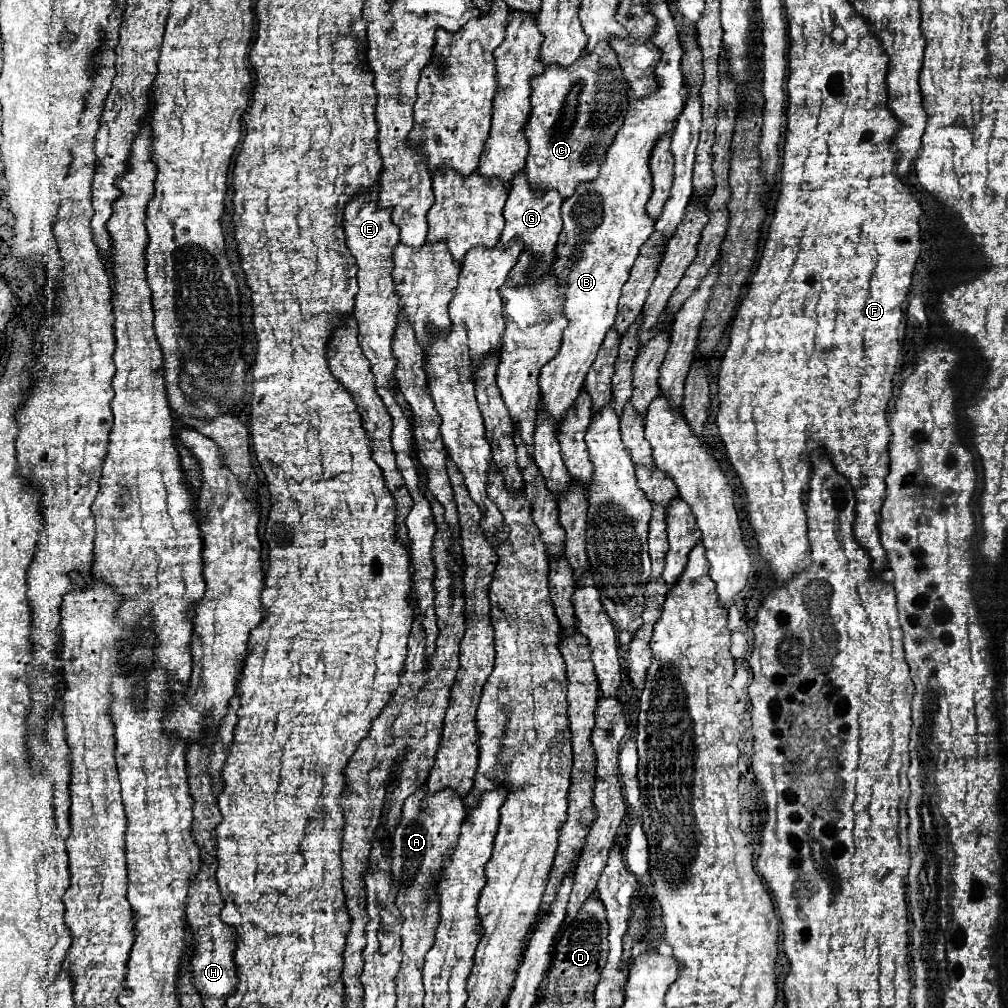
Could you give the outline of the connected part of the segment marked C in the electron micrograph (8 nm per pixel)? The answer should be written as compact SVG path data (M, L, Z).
M607 41L597 43L597 51L583 53L573 65L547 65L545 71L531 79L531 113L525 125L529 155L525 175L531 191L559 191L563 199L587 181L597 179L601 163L629 107L629 87L623 77L617 53Z

